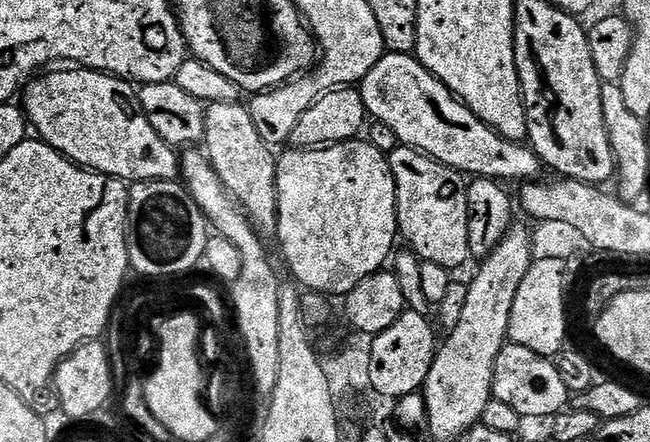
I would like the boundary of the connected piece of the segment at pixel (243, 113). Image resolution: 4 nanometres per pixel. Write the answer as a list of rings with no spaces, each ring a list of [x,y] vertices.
[[[240,102],[207,105],[202,144],[218,178],[235,196],[237,204],[248,213],[248,219],[261,233],[275,233],[280,222],[280,203],[276,189],[278,156],[264,141],[262,134],[258,134],[258,126],[254,126],[247,107]]]

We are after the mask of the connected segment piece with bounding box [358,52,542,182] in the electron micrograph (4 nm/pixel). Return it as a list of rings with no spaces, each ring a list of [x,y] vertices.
[[[388,52],[370,74],[358,86],[362,94],[365,113],[373,121],[380,121],[390,126],[397,135],[401,145],[417,148],[424,155],[445,164],[447,168],[455,168],[461,174],[472,178],[487,178],[501,182],[532,182],[542,171],[542,163],[527,143],[515,140],[504,140],[497,135],[488,124],[482,123],[461,100],[452,95],[452,91],[432,72],[420,65],[415,55],[406,52]]]

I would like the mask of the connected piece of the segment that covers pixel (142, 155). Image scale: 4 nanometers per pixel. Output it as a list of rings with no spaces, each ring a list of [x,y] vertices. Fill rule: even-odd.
[[[68,66],[65,69],[65,72],[45,71],[23,89],[22,111],[27,123],[36,127],[35,135],[39,139],[81,168],[100,172],[103,176],[113,176],[116,180],[176,180],[181,175],[181,157],[177,149],[167,144],[154,130],[154,126],[150,126],[148,115],[140,105],[137,89],[129,81],[109,76],[107,72],[95,72],[93,68]]]

